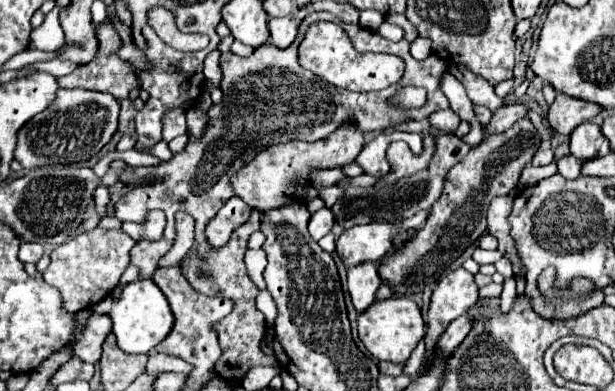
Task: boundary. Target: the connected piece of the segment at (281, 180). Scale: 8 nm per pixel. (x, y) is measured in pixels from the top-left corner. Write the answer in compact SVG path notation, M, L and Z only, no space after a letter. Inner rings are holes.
M345 122L325 140L313 143L291 140L285 144L273 144L231 176L231 188L235 196L245 200L253 208L267 210L273 206L281 206L281 202L295 200L295 188L299 182L309 180L311 166L339 168L343 164L349 164L357 158L363 144L365 144L363 132L353 122Z

